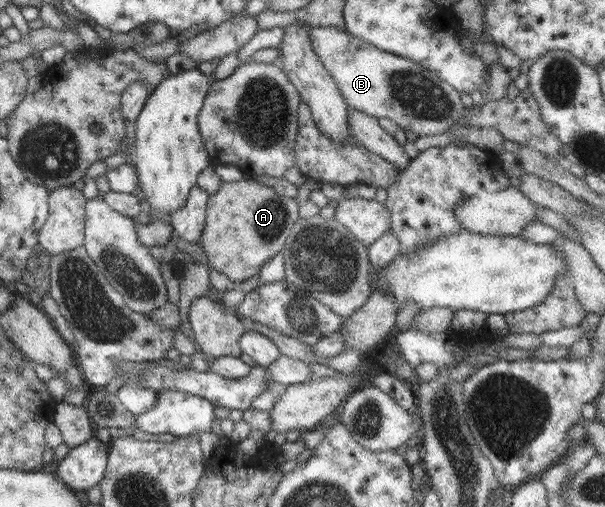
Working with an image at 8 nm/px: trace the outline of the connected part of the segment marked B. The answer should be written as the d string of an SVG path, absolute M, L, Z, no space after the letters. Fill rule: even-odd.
M309 27L309 39L313 51L336 83L336 88L348 108L363 112L375 119L388 118L399 128L411 130L418 136L441 134L452 124L460 122L461 112L466 109L460 103L461 94L415 62L384 52L373 44L336 27Z

